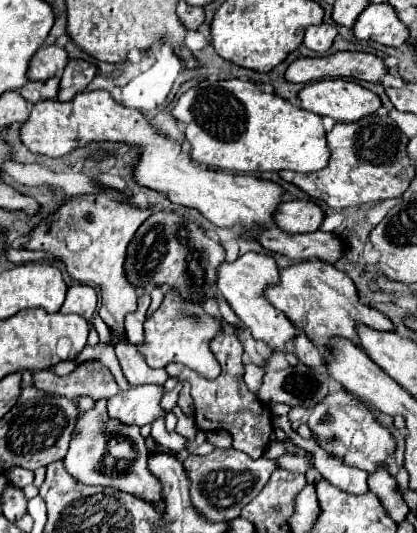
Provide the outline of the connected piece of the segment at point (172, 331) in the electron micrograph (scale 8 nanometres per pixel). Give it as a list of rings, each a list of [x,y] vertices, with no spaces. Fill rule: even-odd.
[[[168,291],[160,309],[146,319],[144,331],[146,331],[146,343],[140,345],[138,351],[146,357],[148,365],[168,365],[176,361],[176,363],[184,363],[194,371],[200,371],[200,374],[208,379],[216,379],[220,375],[220,365],[210,351],[210,339],[216,333],[232,331],[232,329],[228,325],[222,325],[220,319],[208,315],[202,309],[202,303],[184,301],[174,291]]]

